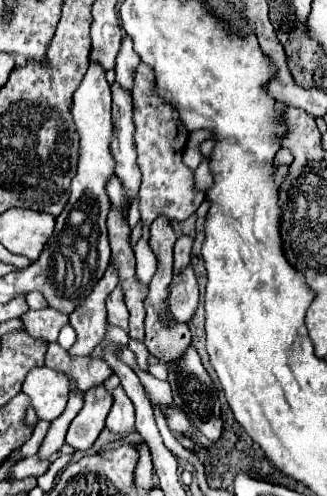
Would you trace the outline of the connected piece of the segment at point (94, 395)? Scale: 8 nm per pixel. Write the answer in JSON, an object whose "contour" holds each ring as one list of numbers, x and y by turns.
{"contour":[[104,386,90,388,86,392,82,410,70,422,66,444,72,446,74,450,82,450,82,452,88,450,102,432,110,406,112,406,112,394]]}

